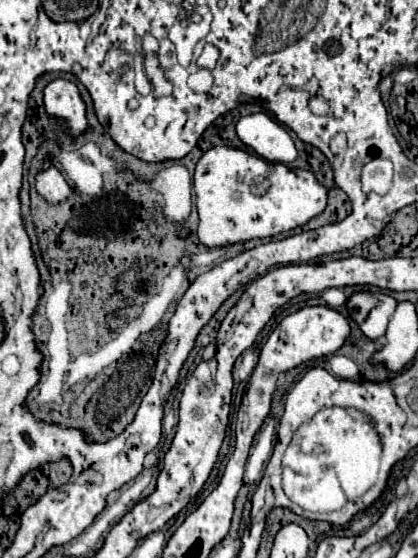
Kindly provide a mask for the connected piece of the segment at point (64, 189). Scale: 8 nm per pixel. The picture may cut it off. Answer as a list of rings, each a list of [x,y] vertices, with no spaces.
[[[48,155],[48,165],[44,165],[36,175],[36,191],[42,195],[48,203],[62,203],[70,193],[70,185],[66,183],[62,171],[50,163],[52,157]]]

